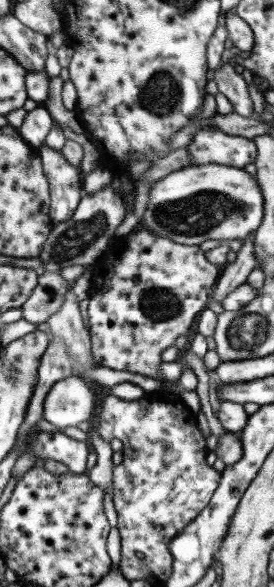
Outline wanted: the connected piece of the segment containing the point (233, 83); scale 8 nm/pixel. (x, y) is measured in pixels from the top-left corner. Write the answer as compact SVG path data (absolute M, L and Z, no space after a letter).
M235 61L221 65L214 71L218 92L232 103L234 113L246 118L255 116L253 102L248 91L248 75L236 72Z

